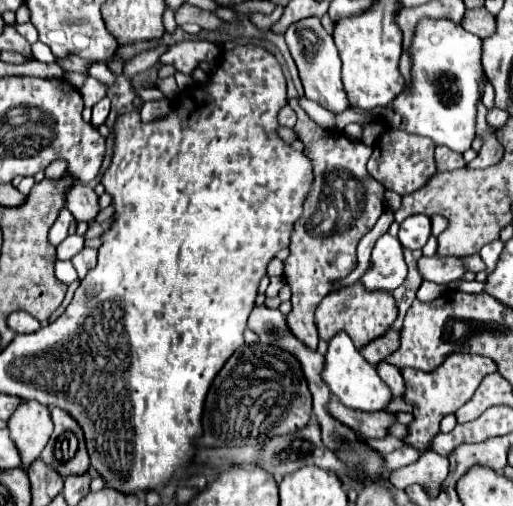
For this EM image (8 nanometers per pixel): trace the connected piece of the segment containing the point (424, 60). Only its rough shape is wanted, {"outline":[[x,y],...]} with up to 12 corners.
{"outline":[[447,19],[415,29],[411,89],[391,129],[465,153],[481,39]]}

